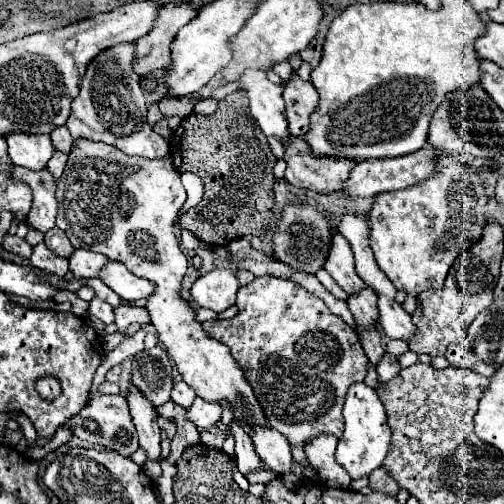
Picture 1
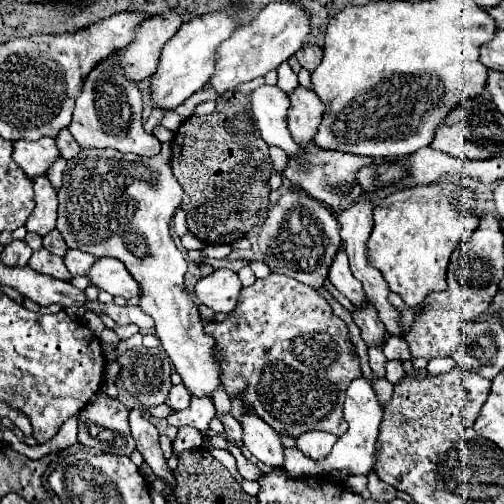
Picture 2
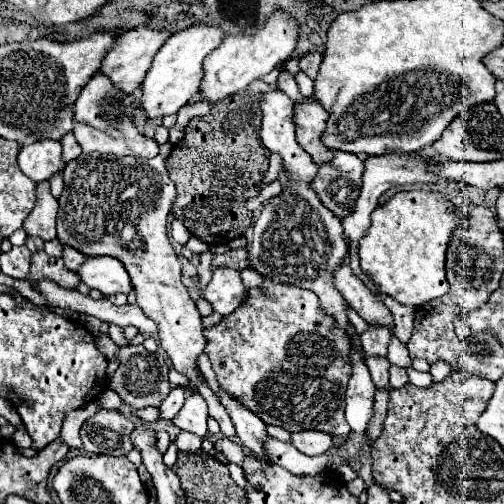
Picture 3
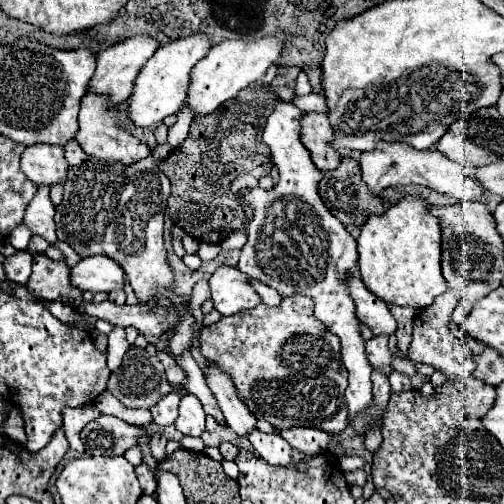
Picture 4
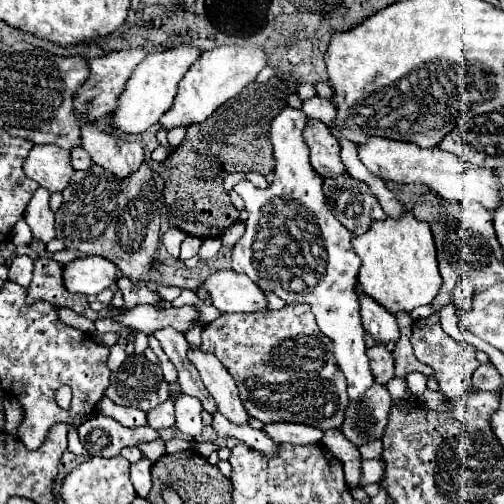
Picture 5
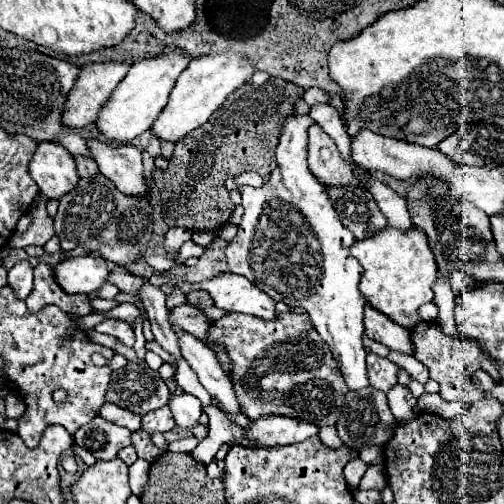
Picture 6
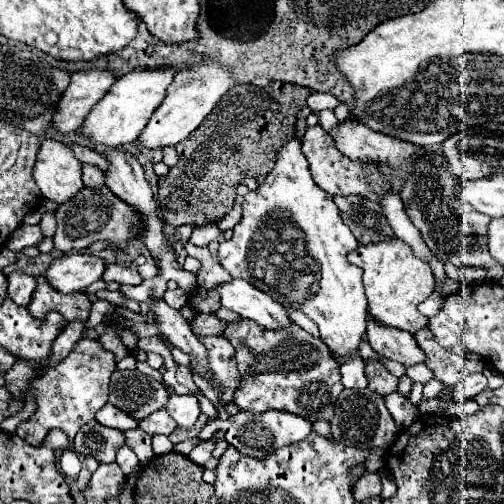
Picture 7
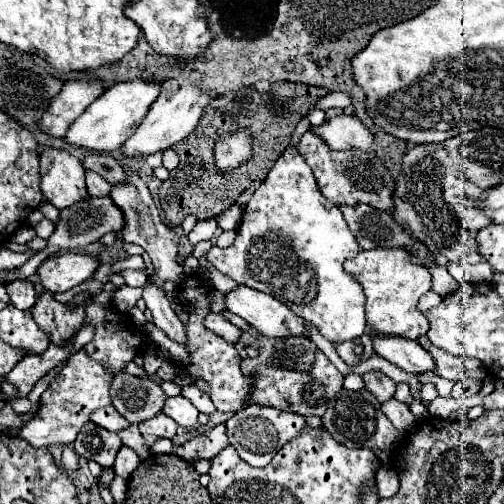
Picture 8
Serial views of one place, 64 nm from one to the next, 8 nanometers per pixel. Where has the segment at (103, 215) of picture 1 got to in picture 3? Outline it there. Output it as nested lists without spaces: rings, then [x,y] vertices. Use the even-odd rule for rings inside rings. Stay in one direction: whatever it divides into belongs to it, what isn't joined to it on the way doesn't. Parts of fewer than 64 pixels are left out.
[[[160,146],[160,154],[154,158],[134,158],[124,156],[122,164],[114,156],[88,156],[82,154],[78,160],[66,164],[64,168],[64,192],[60,196],[60,210],[58,210],[58,240],[76,248],[86,256],[112,256],[120,260],[130,274],[138,306],[144,310],[158,324],[158,336],[162,348],[168,352],[172,366],[190,378],[190,386],[200,384],[200,370],[196,370],[198,362],[196,356],[204,350],[204,336],[202,336],[202,320],[194,300],[188,296],[184,284],[180,282],[180,260],[174,254],[174,248],[166,234],[166,220],[170,208],[176,200],[174,182],[168,178],[166,172],[166,158],[172,146]]]

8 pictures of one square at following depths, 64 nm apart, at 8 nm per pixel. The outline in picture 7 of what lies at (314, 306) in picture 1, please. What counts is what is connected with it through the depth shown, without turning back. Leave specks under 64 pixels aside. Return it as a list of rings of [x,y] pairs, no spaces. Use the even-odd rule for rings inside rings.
[[[250,320],[228,324],[224,338],[236,348],[236,362],[242,384],[236,390],[234,402],[240,410],[266,412],[284,410],[314,422],[318,418],[330,420],[334,416],[338,394],[344,390],[340,370],[330,356],[328,346],[292,324],[288,332],[268,332]]]

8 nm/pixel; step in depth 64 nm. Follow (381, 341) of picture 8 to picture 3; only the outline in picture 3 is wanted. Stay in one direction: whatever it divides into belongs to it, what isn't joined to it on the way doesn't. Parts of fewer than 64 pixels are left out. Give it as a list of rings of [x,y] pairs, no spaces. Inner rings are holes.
[[[344,262],[338,270],[336,270],[336,288],[340,288],[342,296],[348,300],[348,304],[360,314],[360,318],[364,318],[370,326],[386,326],[386,328],[394,328],[394,320],[390,310],[384,306],[382,300],[378,300],[368,288],[366,284],[350,270],[348,262]]]

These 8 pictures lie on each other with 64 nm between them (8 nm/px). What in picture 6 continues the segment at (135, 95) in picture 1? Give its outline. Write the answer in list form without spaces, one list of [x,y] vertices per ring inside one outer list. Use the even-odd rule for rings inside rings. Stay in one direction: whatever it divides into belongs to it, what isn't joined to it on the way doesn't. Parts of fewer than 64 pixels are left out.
[[[88,140],[88,148],[92,152],[92,158],[98,162],[100,172],[126,196],[148,196],[148,186],[144,184],[144,174],[142,174],[142,154],[138,148],[130,144],[116,144],[110,146],[106,142],[98,140]]]

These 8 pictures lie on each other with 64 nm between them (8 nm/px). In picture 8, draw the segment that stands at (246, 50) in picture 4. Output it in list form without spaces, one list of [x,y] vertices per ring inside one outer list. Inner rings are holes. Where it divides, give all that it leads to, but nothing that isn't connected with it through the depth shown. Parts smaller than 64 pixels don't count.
[[[174,78],[174,80],[166,80],[160,88],[158,98],[152,102],[152,106],[148,108],[148,114],[144,116],[142,124],[136,128],[136,132],[122,144],[122,154],[128,158],[136,158],[136,156],[150,156],[156,152],[162,152],[170,146],[174,146],[176,142],[184,140],[198,124],[204,106],[210,102],[212,98],[208,94],[204,94],[198,86],[194,86],[192,82],[188,82],[186,78]]]

